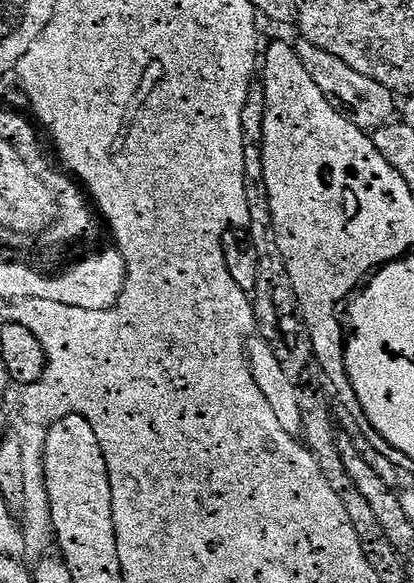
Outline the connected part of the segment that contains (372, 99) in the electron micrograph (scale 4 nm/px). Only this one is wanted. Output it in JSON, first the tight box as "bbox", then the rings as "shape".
{"bbox":[294,39,395,130],"shape":[[[299,39],[294,44],[294,53],[304,66],[304,70],[308,72],[308,78],[312,78],[312,82],[316,82],[316,86],[320,86],[320,94],[324,94],[324,98],[328,98],[330,105],[351,120],[356,127],[373,130],[391,123],[395,119],[395,93],[380,86],[380,82],[376,82],[364,74],[356,74],[356,70],[352,70],[352,66],[348,66],[348,62],[340,62],[340,58],[328,54],[328,50],[320,50],[320,46],[312,46],[312,42],[307,40]]]}

